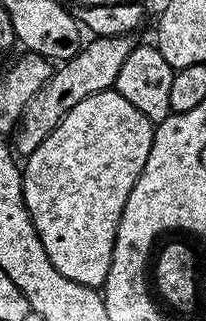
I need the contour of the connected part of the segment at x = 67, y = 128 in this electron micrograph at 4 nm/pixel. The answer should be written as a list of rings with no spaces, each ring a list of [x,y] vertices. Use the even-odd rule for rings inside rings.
[[[108,89],[71,107],[55,131],[51,131],[51,135],[47,135],[47,139],[43,139],[43,143],[39,143],[24,162],[21,182],[25,206],[51,263],[55,263],[57,270],[67,275],[67,279],[75,279],[75,283],[83,283],[96,290],[104,286],[111,271],[119,219],[123,215],[127,195],[131,195],[143,171],[143,163],[147,163],[147,155],[153,146],[154,128],[154,122],[148,121],[143,111],[135,111],[123,95]]]

